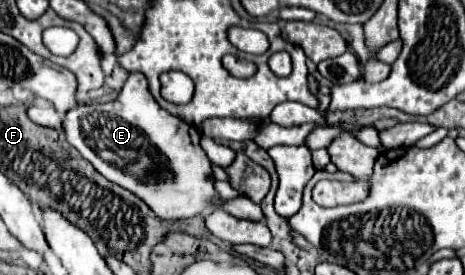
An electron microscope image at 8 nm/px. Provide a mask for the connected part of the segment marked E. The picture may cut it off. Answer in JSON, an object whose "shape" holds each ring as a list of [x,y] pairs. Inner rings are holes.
{"shape":[[[131,72],[113,102],[91,102],[67,110],[63,130],[67,142],[75,146],[99,174],[137,194],[163,220],[201,216],[215,210],[221,200],[215,190],[211,162],[199,146],[199,130],[163,110],[155,98],[151,98],[147,78],[139,72]]]}

